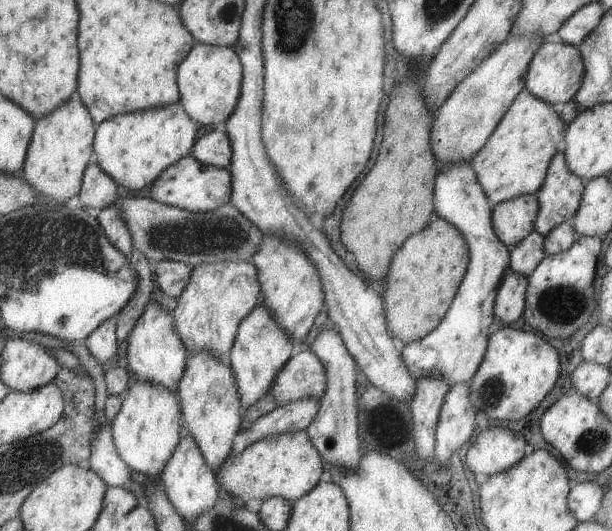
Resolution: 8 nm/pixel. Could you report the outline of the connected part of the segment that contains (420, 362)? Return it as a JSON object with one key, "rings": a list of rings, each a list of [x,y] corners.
{"rings":[[[469,161],[438,168],[433,187],[433,208],[439,218],[452,224],[459,234],[462,234],[468,248],[468,265],[465,276],[456,290],[456,295],[452,298],[446,314],[438,322],[438,326],[426,334],[426,337],[399,346],[399,351],[408,374],[415,380],[424,378],[424,376],[440,376],[448,382],[449,386],[452,386],[460,382],[468,383],[482,363],[489,338],[488,328],[494,322],[493,307],[496,292],[508,272],[508,250],[492,230],[491,207],[476,180]]]}

